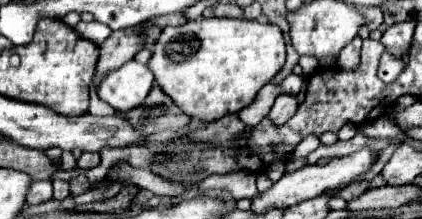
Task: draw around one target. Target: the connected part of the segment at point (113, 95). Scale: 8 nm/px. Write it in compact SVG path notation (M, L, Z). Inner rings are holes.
M131 60L119 70L107 74L99 86L99 98L111 104L117 112L127 114L129 110L143 104L153 86L153 74L145 64Z

